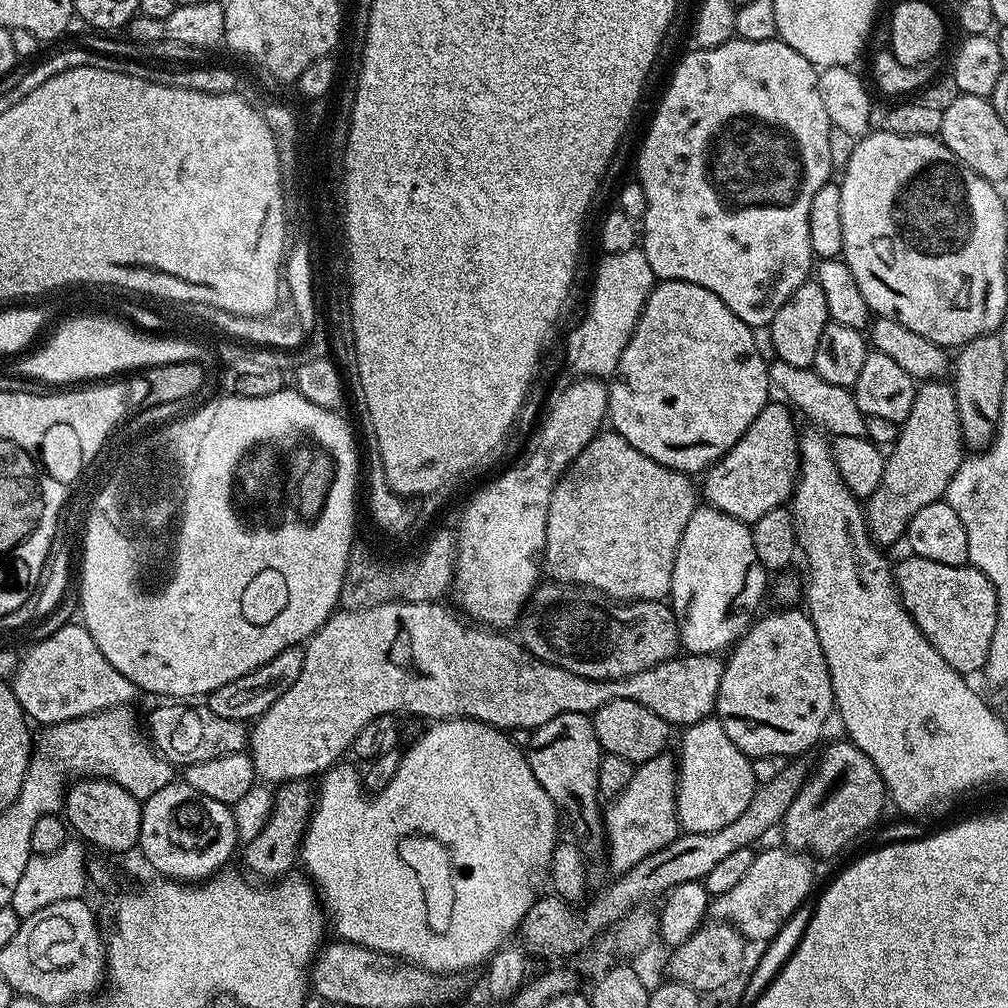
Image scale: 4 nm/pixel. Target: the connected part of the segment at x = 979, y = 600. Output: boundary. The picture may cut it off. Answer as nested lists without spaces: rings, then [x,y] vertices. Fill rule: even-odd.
[[[905,556],[894,568],[904,609],[912,615],[912,621],[922,630],[930,646],[946,658],[954,671],[961,674],[976,672],[979,668],[981,671],[988,663],[996,621],[996,595],[990,578],[971,566],[955,568],[942,562],[930,562],[930,558]]]

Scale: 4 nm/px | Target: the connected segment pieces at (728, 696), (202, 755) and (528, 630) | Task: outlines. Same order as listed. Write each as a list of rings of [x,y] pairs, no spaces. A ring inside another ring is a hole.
[[[784,606],[781,609],[781,612],[772,612],[761,620],[759,617],[736,641],[718,686],[715,719],[722,722],[722,730],[726,730],[730,742],[749,758],[766,754],[800,758],[803,752],[810,751],[819,742],[828,724],[828,715],[834,712],[832,679],[812,620],[807,611],[800,609],[799,612],[799,607]]]
[[[164,702],[148,716],[146,736],[153,748],[173,766],[187,766],[194,762],[210,762],[210,758],[222,758],[226,754],[238,754],[248,747],[250,728],[245,721],[221,718],[200,702]]]
[[[541,583],[533,592],[518,624],[518,639],[531,656],[537,656],[547,664],[562,666],[562,670],[570,670],[570,674],[582,674],[582,678],[613,680],[638,674],[638,670],[650,670],[681,651],[676,614],[667,603],[658,600],[617,602],[603,592],[581,584],[547,583]]]

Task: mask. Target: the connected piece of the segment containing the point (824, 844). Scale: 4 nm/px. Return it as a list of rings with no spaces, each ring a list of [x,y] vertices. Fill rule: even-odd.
[[[841,738],[821,754],[816,769],[807,773],[794,802],[790,802],[790,810],[786,810],[782,821],[783,843],[813,857],[832,856],[851,840],[858,839],[879,818],[884,804],[886,789],[874,762],[853,746],[851,740]]]

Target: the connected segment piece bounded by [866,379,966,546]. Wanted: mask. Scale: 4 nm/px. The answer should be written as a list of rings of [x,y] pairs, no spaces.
[[[943,379],[929,380],[917,387],[914,406],[910,406],[909,416],[900,425],[900,436],[887,453],[882,482],[878,486],[878,490],[874,490],[874,494],[867,497],[868,531],[872,533],[872,538],[877,545],[896,544],[899,540],[901,543],[908,535],[908,527],[914,514],[918,514],[918,510],[922,510],[922,506],[930,506],[936,500],[945,499],[950,486],[950,478],[954,478],[954,474],[960,469],[960,463],[966,459],[964,439],[958,422],[956,389],[951,383],[944,383],[948,382]]]

